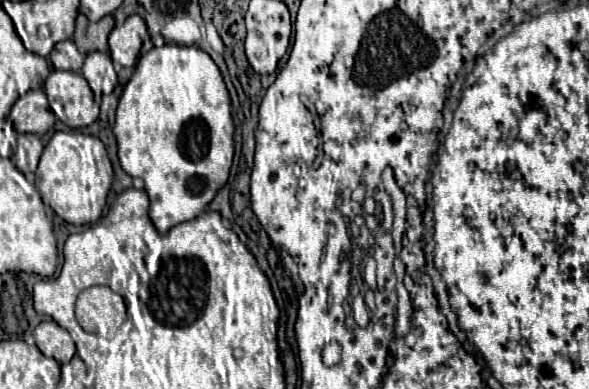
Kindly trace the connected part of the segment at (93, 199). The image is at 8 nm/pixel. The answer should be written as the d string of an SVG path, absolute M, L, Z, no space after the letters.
M80 130L56 131L44 146L36 168L36 188L42 202L48 204L62 220L82 226L102 216L106 196L113 180L113 168L104 144Z

